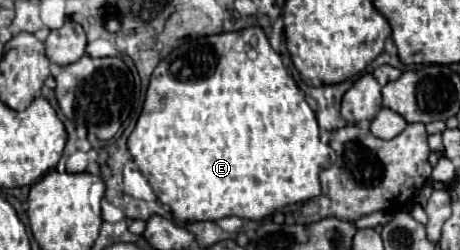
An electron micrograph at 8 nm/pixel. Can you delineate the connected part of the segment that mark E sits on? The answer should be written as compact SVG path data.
M260 27L186 39L162 59L150 77L142 113L128 137L128 151L158 201L170 205L180 223L218 221L230 215L260 221L280 207L318 197L320 173L335 154L320 142L314 111Z

